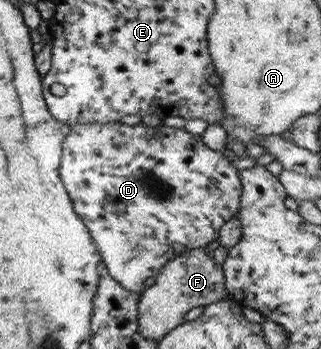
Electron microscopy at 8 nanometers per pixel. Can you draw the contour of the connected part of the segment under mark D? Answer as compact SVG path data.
M89 122L75 124L68 131L62 145L61 161L59 164L59 179L65 187L65 191L71 198L73 211L79 216L79 220L85 225L91 237L92 244L99 253L102 271L105 271L111 279L115 279L123 289L135 294L144 291L143 281L149 277L155 277L171 259L189 252L191 249L204 248L210 242L218 238L220 228L231 217L236 215L239 209L242 185L239 179L238 169L235 168L223 154L211 150L201 140L201 135L189 134L184 128L173 128L160 123L158 126L147 126L142 123L126 125L121 122Z

